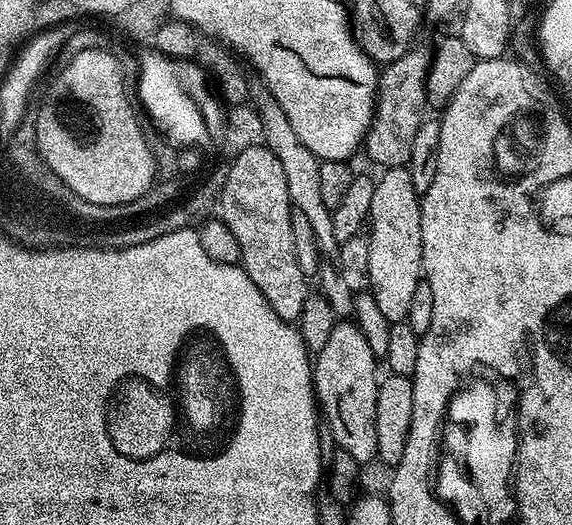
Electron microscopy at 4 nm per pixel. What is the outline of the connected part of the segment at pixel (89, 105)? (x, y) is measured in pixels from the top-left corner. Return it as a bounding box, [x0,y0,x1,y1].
[34,49,156,206]

